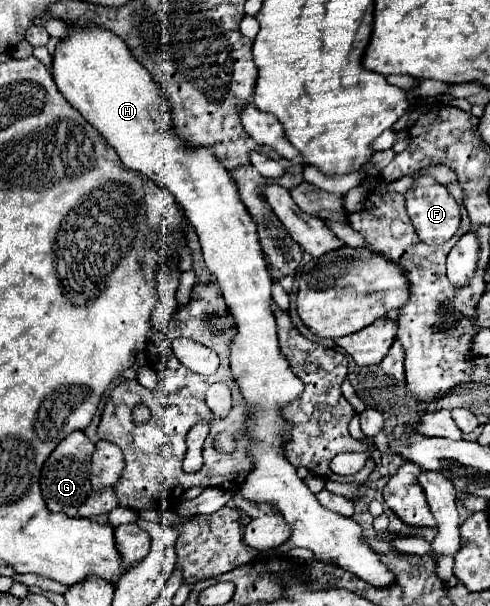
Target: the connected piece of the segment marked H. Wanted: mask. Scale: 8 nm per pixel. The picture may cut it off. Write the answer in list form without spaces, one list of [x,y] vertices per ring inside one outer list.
[[[66,24],[66,28],[68,34],[58,42],[52,60],[52,76],[58,90],[108,140],[126,168],[146,174],[158,186],[166,188],[184,208],[202,244],[210,278],[218,284],[236,322],[228,360],[232,378],[246,402],[244,428],[250,440],[248,454],[252,458],[252,470],[240,486],[242,498],[256,504],[270,504],[284,516],[292,528],[292,536],[280,546],[280,552],[288,554],[294,548],[310,548],[318,560],[334,562],[372,586],[388,586],[394,578],[378,554],[360,542],[360,524],[320,506],[284,454],[290,426],[282,410],[302,394],[304,382],[294,376],[288,358],[282,356],[278,346],[276,318],[272,314],[272,278],[266,270],[256,224],[246,206],[242,206],[234,180],[214,154],[200,148],[190,150],[190,146],[170,130],[166,94],[162,94],[150,74],[146,74],[144,66],[134,60],[122,38],[108,30],[98,30],[98,26]]]

